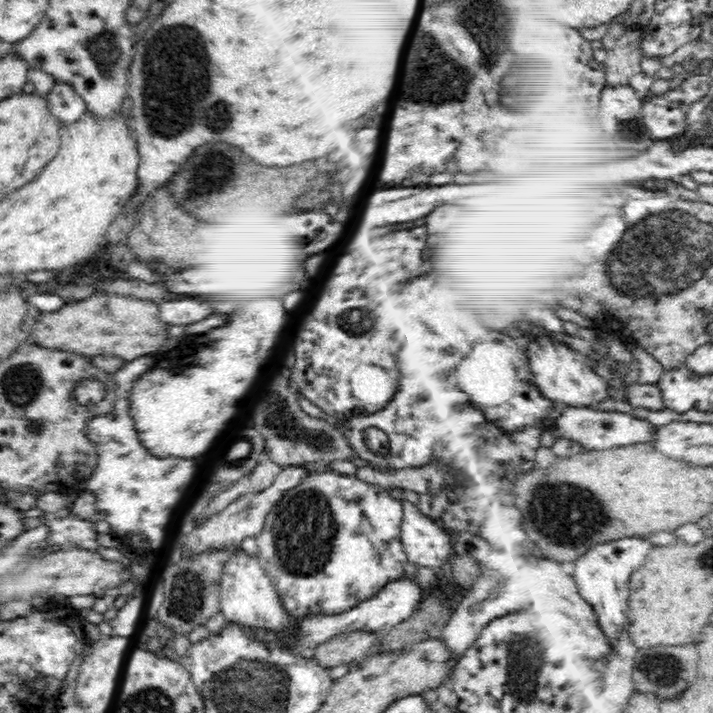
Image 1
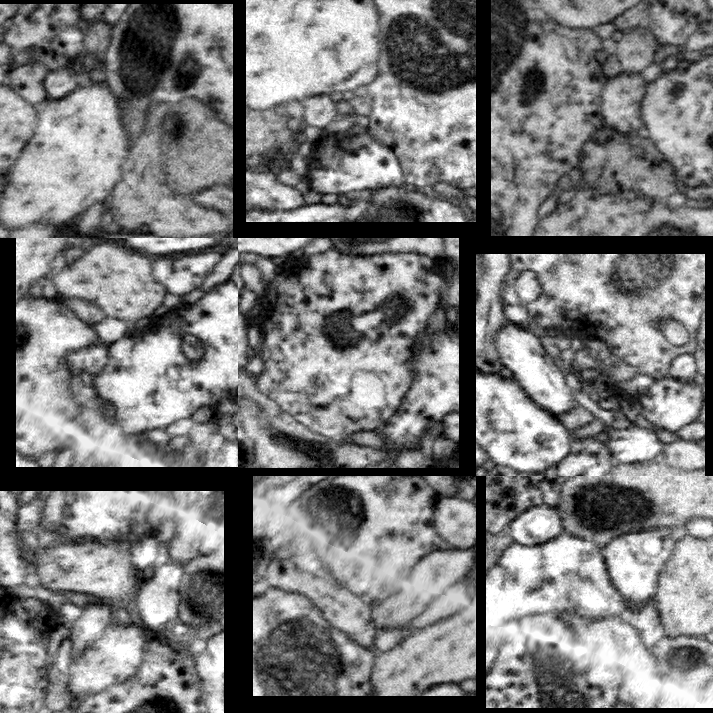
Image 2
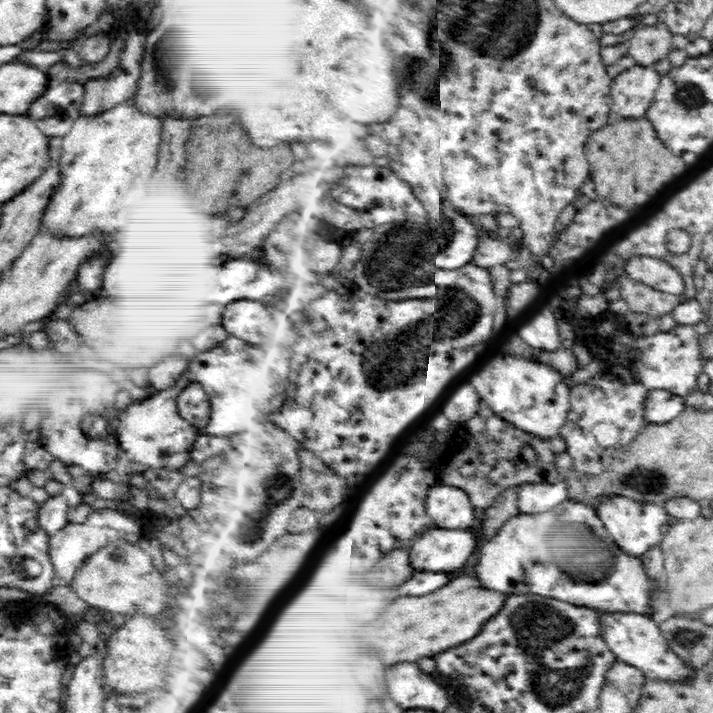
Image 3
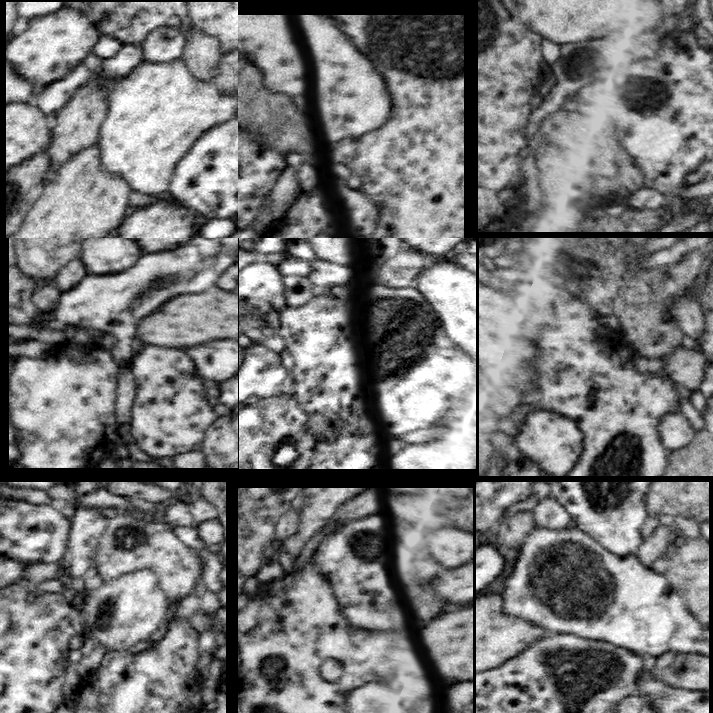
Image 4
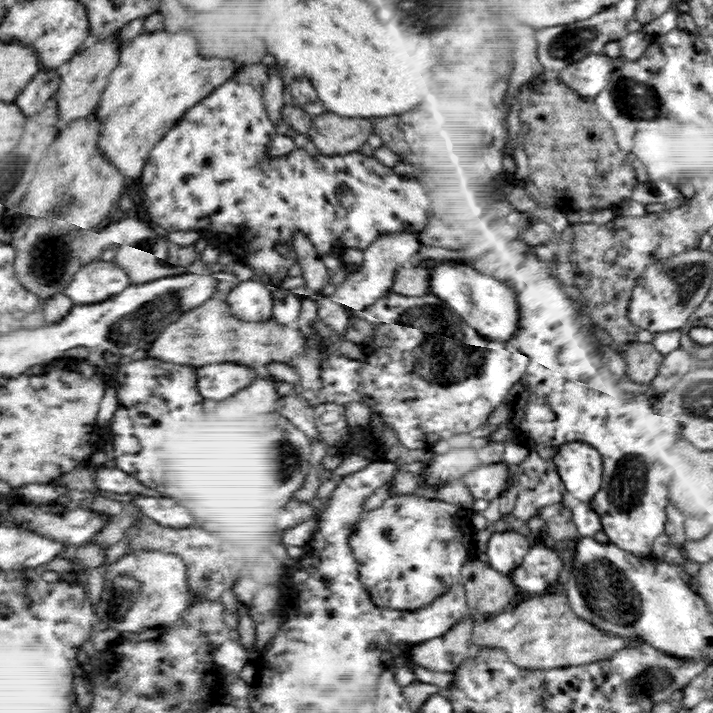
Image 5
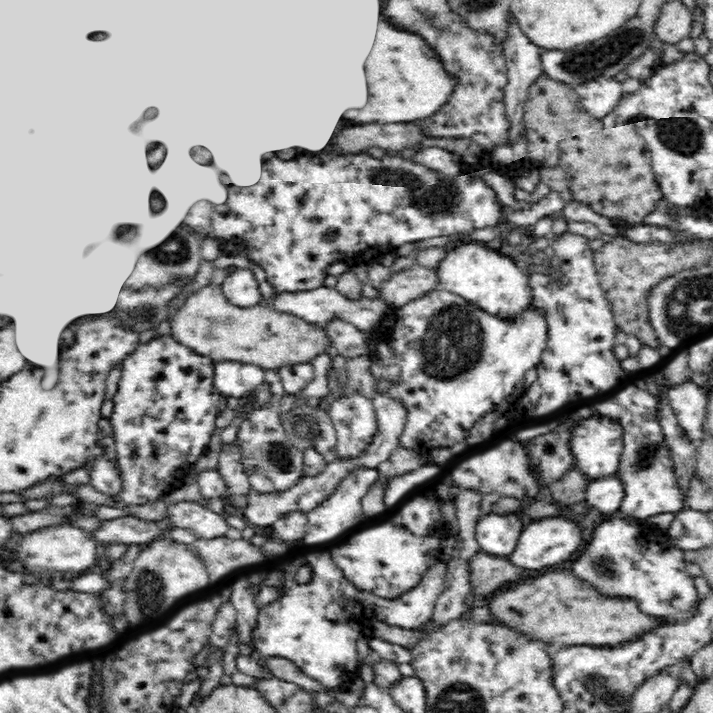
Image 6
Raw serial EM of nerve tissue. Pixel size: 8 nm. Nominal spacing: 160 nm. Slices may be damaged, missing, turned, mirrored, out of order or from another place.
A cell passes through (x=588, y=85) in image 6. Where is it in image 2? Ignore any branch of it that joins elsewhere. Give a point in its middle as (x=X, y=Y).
(x=622, y=98)

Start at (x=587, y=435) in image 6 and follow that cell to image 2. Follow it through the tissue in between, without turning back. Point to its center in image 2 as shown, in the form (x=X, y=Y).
(x=447, y=375)

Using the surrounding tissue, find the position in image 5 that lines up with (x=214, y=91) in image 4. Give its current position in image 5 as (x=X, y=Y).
(x=186, y=73)

